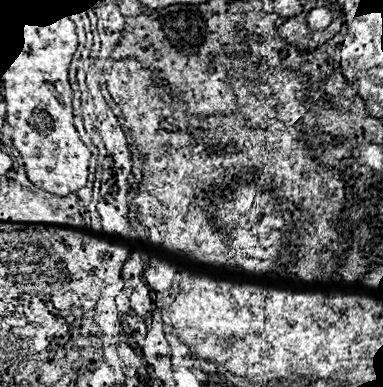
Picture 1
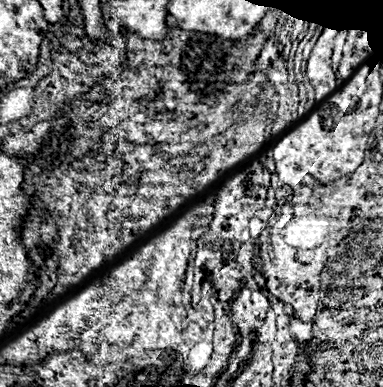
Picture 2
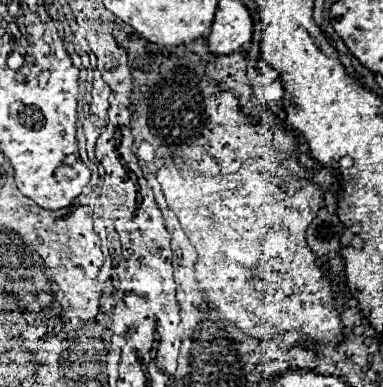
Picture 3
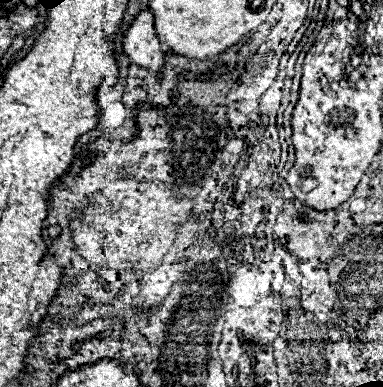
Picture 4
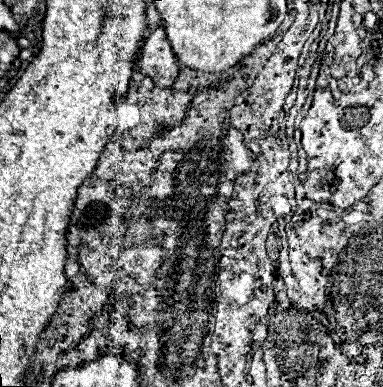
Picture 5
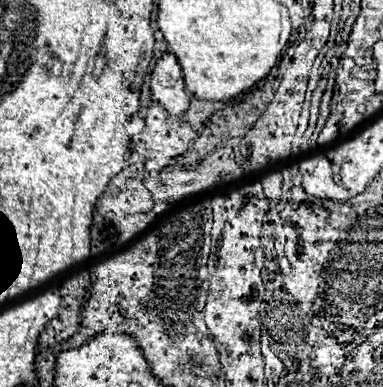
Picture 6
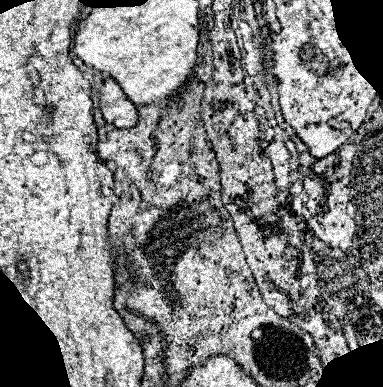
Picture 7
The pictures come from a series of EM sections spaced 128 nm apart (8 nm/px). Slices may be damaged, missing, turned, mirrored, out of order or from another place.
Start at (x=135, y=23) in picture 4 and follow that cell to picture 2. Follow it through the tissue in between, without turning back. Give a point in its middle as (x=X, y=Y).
(x=145, y=13)

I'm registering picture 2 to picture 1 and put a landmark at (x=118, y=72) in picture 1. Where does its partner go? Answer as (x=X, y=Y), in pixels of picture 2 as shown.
(x=270, y=89)

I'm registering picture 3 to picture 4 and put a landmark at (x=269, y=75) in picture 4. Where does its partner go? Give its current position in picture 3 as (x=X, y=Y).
(x=101, y=75)

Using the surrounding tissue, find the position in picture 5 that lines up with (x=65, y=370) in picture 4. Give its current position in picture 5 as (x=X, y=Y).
(x=53, y=370)

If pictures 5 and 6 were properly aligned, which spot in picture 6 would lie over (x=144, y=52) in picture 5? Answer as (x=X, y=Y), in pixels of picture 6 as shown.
(x=151, y=65)

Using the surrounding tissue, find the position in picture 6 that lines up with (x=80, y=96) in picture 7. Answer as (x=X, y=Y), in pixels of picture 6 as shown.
(x=141, y=69)

